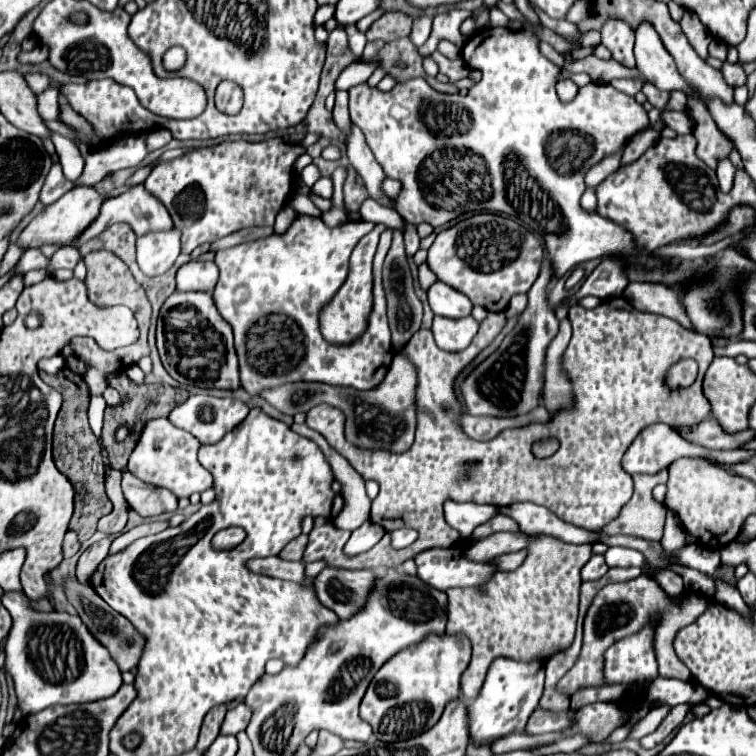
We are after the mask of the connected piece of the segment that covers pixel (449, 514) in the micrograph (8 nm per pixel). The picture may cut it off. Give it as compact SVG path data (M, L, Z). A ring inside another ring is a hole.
M448 500L444 504L446 522L454 530L458 530L462 538L470 536L476 526L488 522L496 514L498 514L498 508L484 506L484 504L474 504L474 502L454 502L454 500Z

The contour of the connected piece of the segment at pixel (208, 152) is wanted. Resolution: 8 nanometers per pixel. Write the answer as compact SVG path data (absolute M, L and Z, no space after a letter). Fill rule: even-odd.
M268 138L262 142L220 142L216 146L192 150L176 160L160 162L152 168L150 176L144 180L146 190L162 200L168 208L174 226L182 232L182 252L190 254L196 246L204 242L214 242L232 232L252 226L274 226L274 218L286 200L298 188L298 176L294 174L294 162L306 152L300 144L288 144L282 138Z

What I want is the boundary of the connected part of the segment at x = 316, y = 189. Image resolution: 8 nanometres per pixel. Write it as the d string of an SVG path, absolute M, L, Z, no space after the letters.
M320 178L320 180L312 186L312 194L322 196L322 198L332 198L332 194L334 194L332 178Z

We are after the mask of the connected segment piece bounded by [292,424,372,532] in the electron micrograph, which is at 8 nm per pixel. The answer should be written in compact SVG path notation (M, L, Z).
M292 424L292 430L304 438L312 440L314 444L318 444L326 462L330 464L335 481L342 484L344 508L334 518L334 526L338 526L342 530L350 530L350 532L356 530L360 524L364 524L370 518L370 504L372 504L366 494L362 476L350 466L349 462L346 462L346 458L342 458L334 448L330 448L330 444L322 438L322 434L314 432L306 424Z

